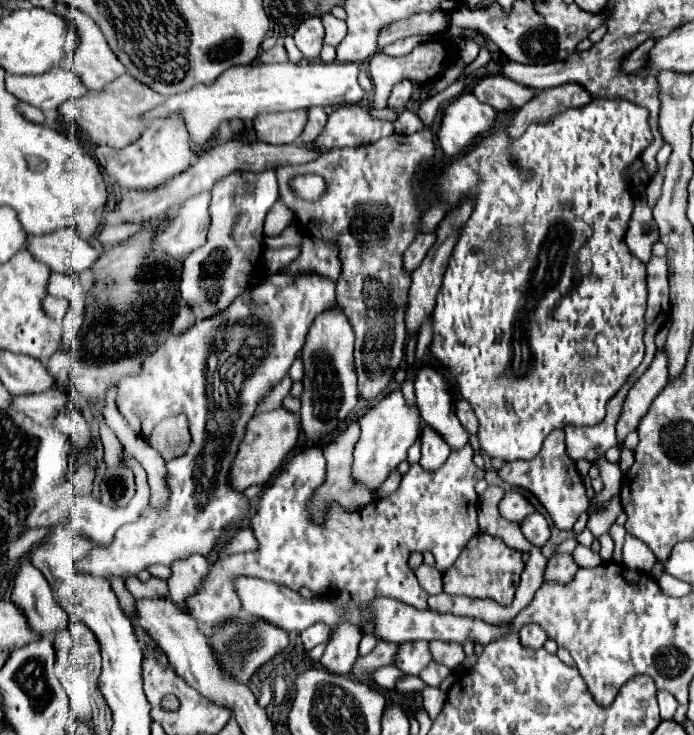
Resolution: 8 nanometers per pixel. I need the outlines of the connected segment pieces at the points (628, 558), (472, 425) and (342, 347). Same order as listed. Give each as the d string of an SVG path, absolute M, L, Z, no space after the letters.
M627 534L625 536L625 544L623 544L623 564L627 568L633 570L641 570L641 572L649 572L655 566L657 558L651 552L651 548L647 548L647 544L643 544L639 538Z
M459 398L459 400L455 402L455 412L457 412L457 418L459 418L459 422L463 424L463 428L465 428L469 434L475 434L477 428L479 428L479 424L477 424L473 412L471 412L471 404L467 404L467 400Z
M339 306L321 312L309 328L307 340L301 348L305 368L301 394L301 426L309 440L319 442L329 434L349 412L357 406L357 384L353 366L353 328Z

